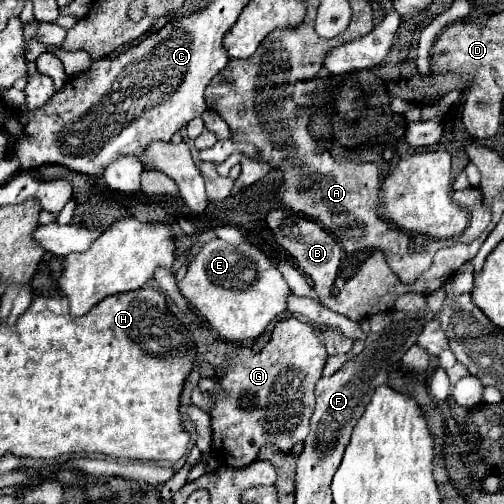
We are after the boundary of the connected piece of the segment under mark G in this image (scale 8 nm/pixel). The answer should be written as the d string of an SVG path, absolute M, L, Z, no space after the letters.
M296 318L280 320L270 342L260 350L242 350L222 362L226 374L218 378L226 394L208 394L216 406L212 416L212 454L232 468L242 468L258 458L266 442L290 452L296 442L306 440L308 422L314 412L314 384L326 364L326 348L316 338L314 328Z

